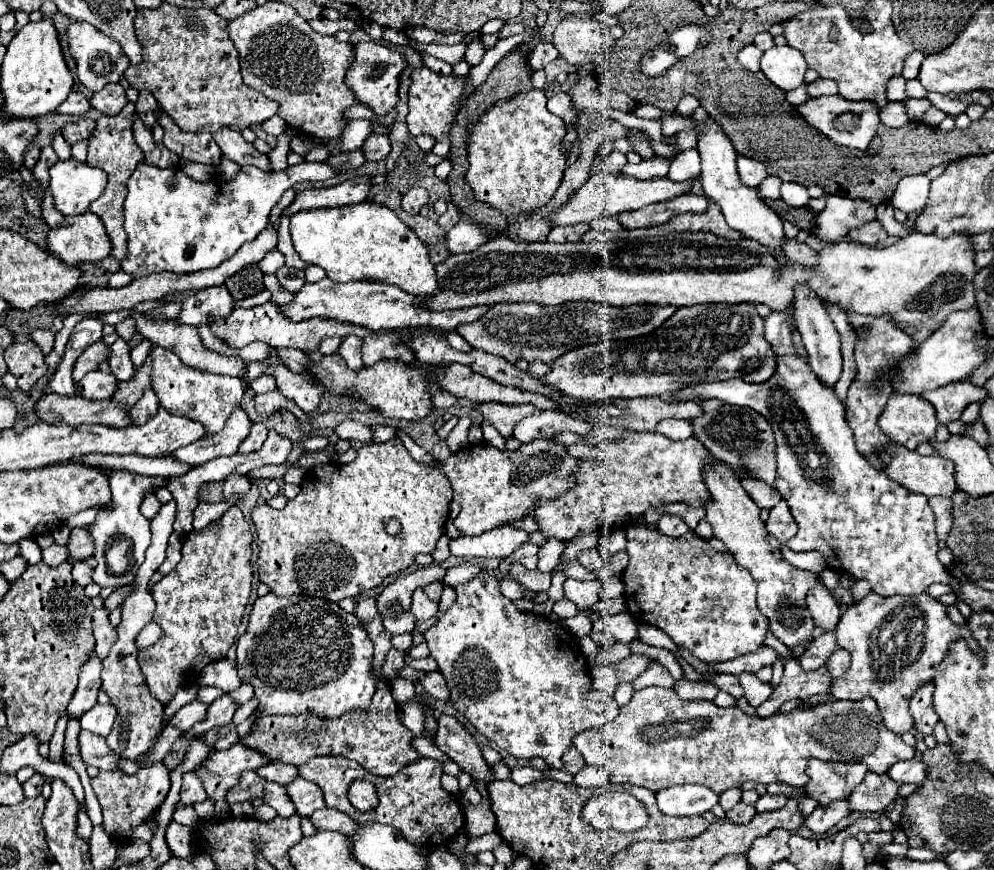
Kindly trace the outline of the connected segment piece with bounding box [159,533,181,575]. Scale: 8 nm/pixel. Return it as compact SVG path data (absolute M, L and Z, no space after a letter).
M173 533L171 537L169 537L169 555L167 555L167 559L163 561L163 565L159 567L159 571L163 573L163 575L167 575L169 571L173 571L173 567L177 567L177 563L179 563L179 559L181 559L181 535L177 535L177 533Z

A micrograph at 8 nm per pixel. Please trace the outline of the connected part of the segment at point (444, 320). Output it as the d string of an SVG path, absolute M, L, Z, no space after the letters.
M323 279L317 283L305 283L297 293L293 293L293 301L281 305L281 313L299 323L305 319L333 319L339 323L351 323L357 327L367 327L371 331L383 329L407 329L407 327L449 327L453 331L459 323L473 323L477 321L489 307L465 307L465 309L451 309L451 311L429 311L417 307L417 297L401 291L399 287L379 283L379 281L349 281L349 283L335 283L331 279Z

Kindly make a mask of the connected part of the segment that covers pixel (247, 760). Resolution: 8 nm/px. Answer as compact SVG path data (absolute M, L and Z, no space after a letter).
M235 743L233 747L225 749L225 751L213 751L207 759L201 761L201 765L195 769L197 777L203 781L203 787L205 787L205 793L209 799L215 801L215 817L217 819L223 819L223 817L229 817L231 813L231 807L225 807L225 793L229 787L233 787L237 781L239 781L239 775L243 771L249 771L249 769L257 769L265 763L271 763L267 761L265 757L261 757L261 753L257 751L249 751L245 745L241 743Z

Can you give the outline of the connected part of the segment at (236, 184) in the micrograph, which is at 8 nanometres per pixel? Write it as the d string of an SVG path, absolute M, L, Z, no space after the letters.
M309 161L285 171L273 171L273 175L245 165L239 169L239 175L221 185L215 179L195 181L175 167L159 169L139 163L127 181L125 231L129 235L129 245L121 269L133 275L133 279L141 279L161 271L185 275L219 267L243 243L253 241L267 227L269 211L285 189L305 181L325 181L337 173L339 171L329 163Z

